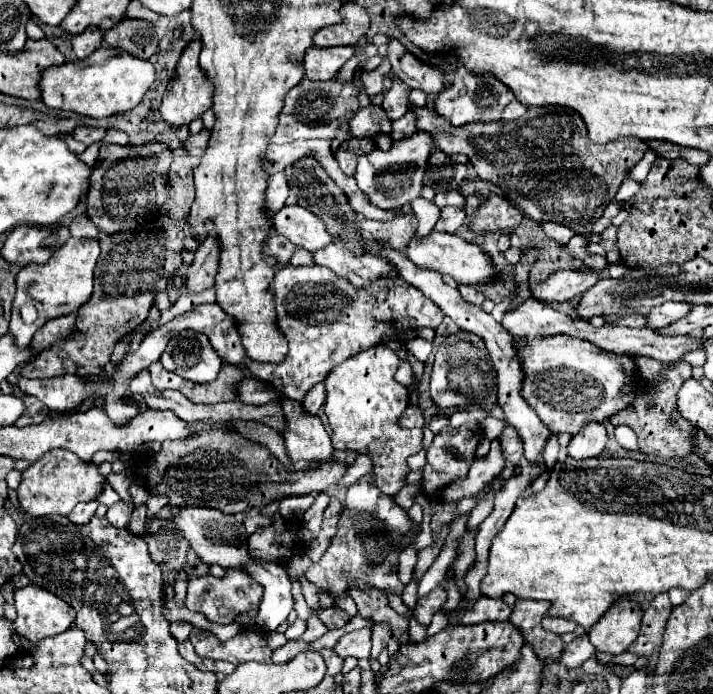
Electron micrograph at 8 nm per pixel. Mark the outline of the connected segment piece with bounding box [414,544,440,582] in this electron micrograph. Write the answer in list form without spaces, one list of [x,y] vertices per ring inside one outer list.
[[[433,544],[430,547],[424,548],[418,553],[418,561],[414,570],[414,579],[418,582],[422,579],[425,572],[434,563],[438,554],[439,547],[437,544]]]

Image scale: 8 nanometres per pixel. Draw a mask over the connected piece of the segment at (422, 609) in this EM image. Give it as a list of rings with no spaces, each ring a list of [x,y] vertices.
[[[435,587],[427,597],[421,597],[421,599],[417,601],[417,605],[415,605],[415,609],[413,609],[413,617],[415,617],[421,625],[427,627],[427,625],[431,623],[433,615],[439,613],[441,605],[445,603],[445,599],[447,599],[445,589],[443,589],[443,587]]]

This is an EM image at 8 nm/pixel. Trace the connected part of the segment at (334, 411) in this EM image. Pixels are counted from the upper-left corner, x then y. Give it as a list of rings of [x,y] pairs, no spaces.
[[[375,347],[343,361],[325,379],[325,415],[333,431],[333,447],[353,449],[357,455],[371,457],[373,483],[389,497],[395,497],[407,483],[411,471],[407,457],[419,452],[423,441],[423,429],[399,427],[399,417],[409,405],[409,389],[393,379],[397,365],[399,359],[395,351]]]

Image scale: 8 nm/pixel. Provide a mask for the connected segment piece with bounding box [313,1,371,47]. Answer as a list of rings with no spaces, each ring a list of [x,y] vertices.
[[[349,1],[341,9],[343,21],[337,25],[325,25],[313,35],[313,43],[317,47],[335,47],[335,45],[351,45],[355,47],[361,37],[369,33],[369,15],[367,11],[357,5],[355,1]]]

